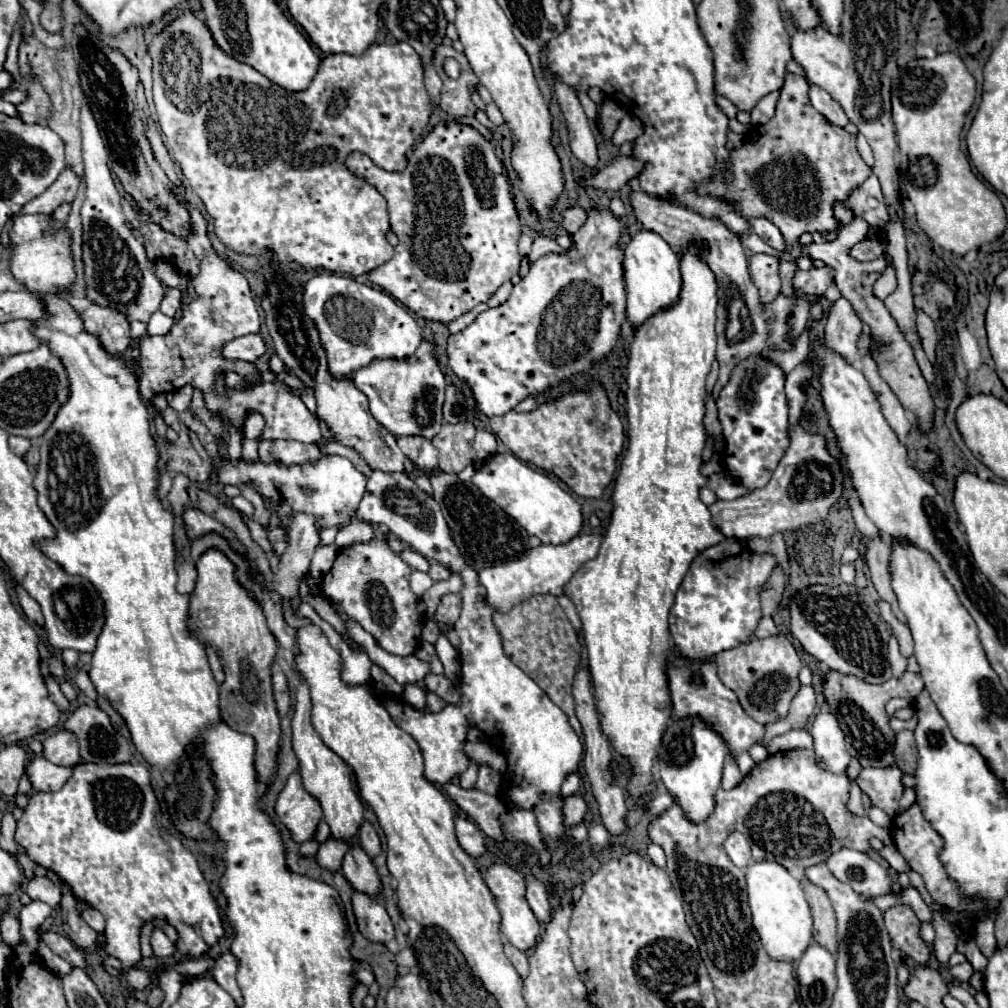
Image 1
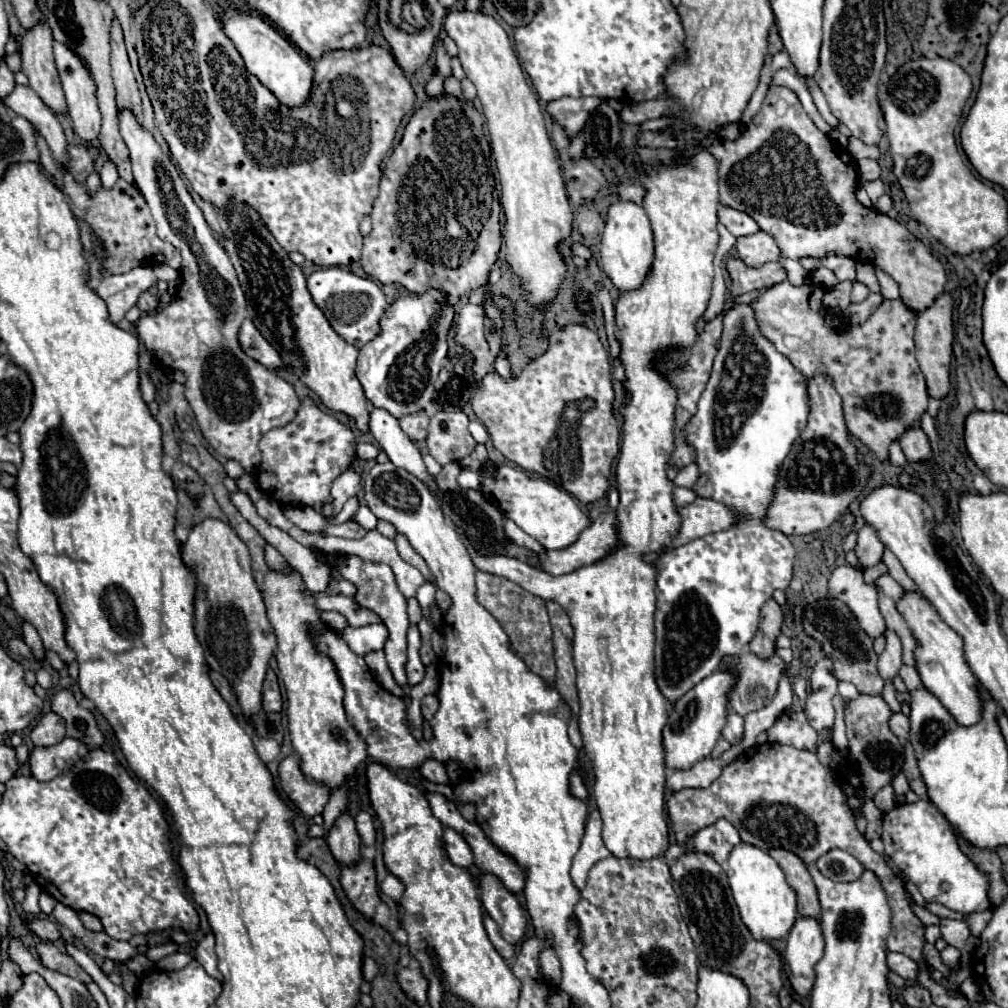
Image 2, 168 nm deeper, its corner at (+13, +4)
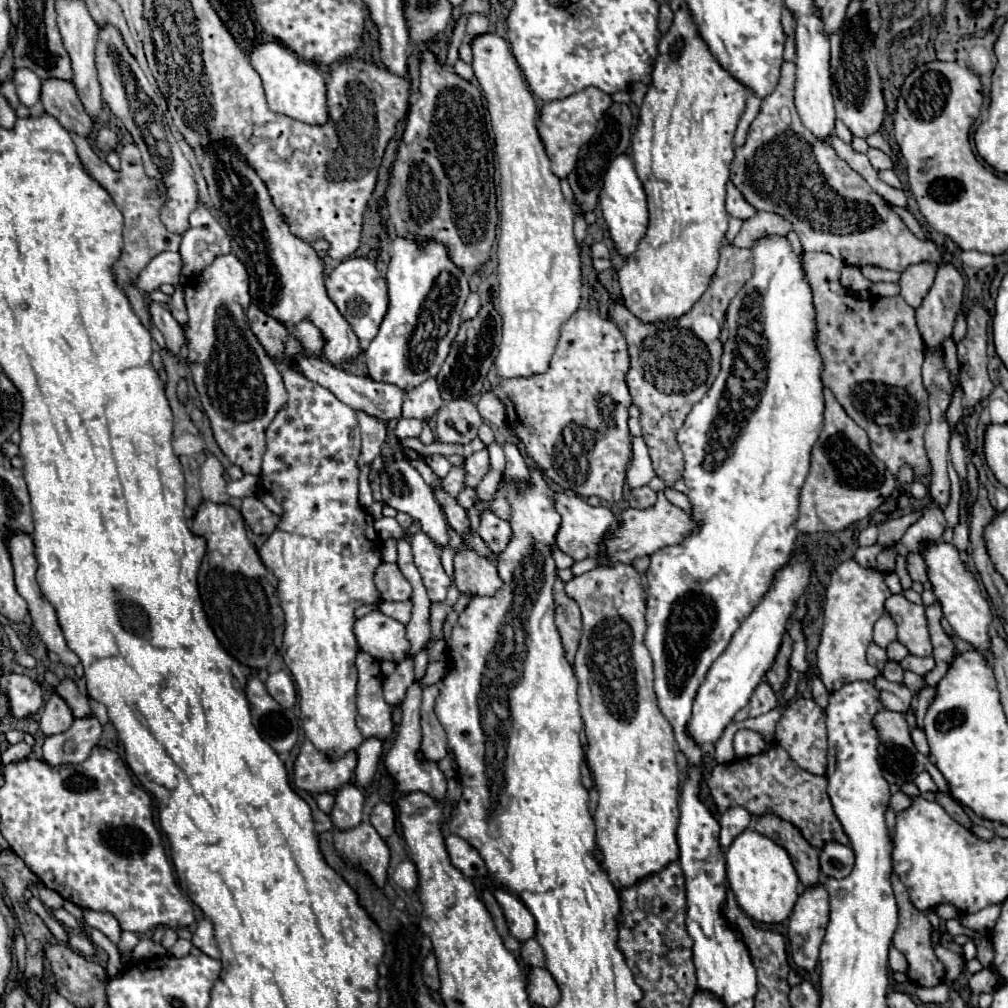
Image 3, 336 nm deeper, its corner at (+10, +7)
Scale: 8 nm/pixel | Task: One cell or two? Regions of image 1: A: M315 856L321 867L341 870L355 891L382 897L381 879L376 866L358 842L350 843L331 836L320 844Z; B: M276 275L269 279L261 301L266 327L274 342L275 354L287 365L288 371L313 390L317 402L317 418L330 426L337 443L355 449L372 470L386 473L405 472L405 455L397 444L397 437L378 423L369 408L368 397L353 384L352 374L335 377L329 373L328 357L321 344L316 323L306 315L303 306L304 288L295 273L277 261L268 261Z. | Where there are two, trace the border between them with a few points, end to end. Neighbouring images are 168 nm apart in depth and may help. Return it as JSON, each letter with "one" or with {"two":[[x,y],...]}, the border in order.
{"A":{"two":[[350,843],[348,850],[341,859],[341,869]]},"B":"one"}

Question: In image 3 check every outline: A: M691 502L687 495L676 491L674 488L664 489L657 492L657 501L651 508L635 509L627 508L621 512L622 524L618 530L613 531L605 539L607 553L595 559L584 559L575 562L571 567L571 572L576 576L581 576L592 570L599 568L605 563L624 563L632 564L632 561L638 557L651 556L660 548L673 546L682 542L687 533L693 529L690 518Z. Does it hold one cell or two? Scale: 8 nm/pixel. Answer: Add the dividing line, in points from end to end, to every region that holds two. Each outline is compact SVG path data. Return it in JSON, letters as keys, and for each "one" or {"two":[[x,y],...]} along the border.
{"A":{"two":[[663,490],[665,496],[672,503],[689,513]]}}

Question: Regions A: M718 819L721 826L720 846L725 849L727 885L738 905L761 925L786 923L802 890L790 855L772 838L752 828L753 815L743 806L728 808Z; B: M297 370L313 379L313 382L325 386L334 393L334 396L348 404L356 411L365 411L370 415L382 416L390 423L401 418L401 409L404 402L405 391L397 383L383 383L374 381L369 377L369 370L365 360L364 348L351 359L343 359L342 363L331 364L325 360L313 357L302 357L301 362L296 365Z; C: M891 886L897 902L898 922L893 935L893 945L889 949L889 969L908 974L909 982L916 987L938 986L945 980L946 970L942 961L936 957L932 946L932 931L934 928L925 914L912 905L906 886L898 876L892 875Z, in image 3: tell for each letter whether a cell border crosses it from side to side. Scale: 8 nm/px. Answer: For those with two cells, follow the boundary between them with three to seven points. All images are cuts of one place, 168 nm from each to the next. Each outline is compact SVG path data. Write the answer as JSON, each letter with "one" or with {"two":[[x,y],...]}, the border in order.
{"A":{"two":[[751,828],[744,829],[726,849]]},"B":{"two":[[336,364],[339,369],[347,373],[368,377]]},"C":{"two":[[892,945],[905,957],[908,964],[905,972]]}}

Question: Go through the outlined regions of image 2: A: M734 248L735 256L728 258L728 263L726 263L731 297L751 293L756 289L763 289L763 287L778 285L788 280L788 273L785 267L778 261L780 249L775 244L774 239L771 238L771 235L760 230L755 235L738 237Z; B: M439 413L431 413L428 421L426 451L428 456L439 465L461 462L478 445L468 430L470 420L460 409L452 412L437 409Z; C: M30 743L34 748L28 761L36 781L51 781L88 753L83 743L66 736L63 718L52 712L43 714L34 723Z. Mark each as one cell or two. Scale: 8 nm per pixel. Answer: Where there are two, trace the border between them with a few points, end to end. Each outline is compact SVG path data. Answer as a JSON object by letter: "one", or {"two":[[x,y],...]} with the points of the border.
{"A":{"two":[[734,256],[747,266],[752,267],[758,267],[769,261],[777,261]]},"B":"one","C":{"two":[[65,735],[59,742],[51,746],[34,747]]}}

